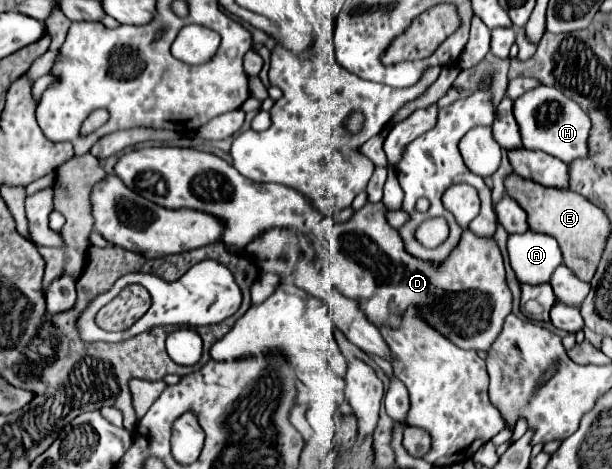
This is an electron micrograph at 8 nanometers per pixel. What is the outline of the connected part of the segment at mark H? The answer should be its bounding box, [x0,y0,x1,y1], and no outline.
[512,85,590,163]

